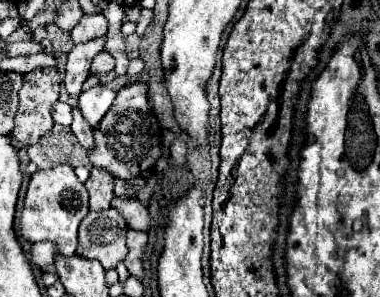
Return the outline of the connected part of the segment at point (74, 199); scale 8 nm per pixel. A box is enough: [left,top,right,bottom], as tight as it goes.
[20,165,88,257]

